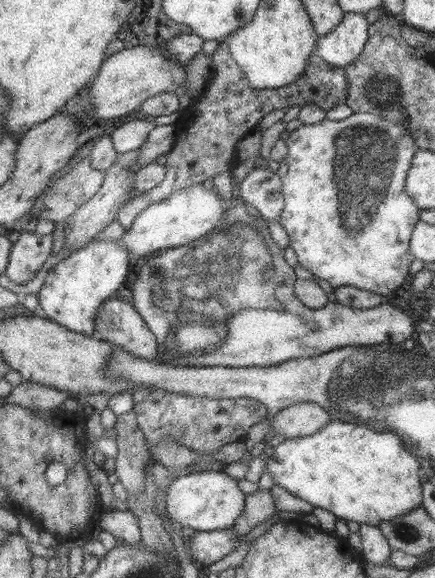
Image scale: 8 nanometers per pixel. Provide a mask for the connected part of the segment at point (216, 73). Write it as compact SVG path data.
M225 40L220 41L211 54L212 79L206 83L201 95L193 101L192 121L175 135L172 148L166 153L164 180L154 188L134 195L119 211L117 220L128 230L134 219L148 205L160 202L175 192L187 190L193 184L200 184L206 178L223 174L238 164L236 144L252 132L262 115L273 110L286 110L290 106L300 106L313 102L322 110L330 110L345 102L348 84L343 68L324 62L315 52L306 59L304 70L294 82L276 89L254 90L250 88L245 74L231 57Z

